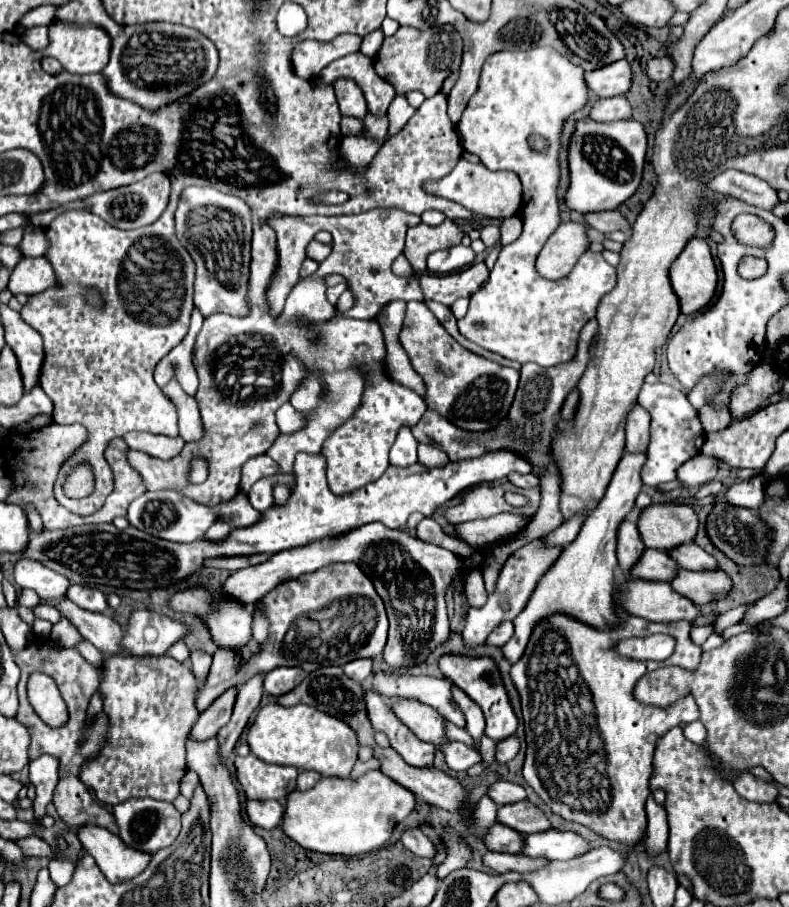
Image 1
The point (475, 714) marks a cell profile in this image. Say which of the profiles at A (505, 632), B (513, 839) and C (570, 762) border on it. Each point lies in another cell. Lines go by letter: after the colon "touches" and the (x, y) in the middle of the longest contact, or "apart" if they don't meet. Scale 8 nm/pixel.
A: apart
B: apart
C: apart

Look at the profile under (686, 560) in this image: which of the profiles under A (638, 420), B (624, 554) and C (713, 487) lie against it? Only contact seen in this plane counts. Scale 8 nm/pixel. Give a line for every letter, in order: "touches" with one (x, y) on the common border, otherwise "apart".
A: apart
B: apart
C: apart

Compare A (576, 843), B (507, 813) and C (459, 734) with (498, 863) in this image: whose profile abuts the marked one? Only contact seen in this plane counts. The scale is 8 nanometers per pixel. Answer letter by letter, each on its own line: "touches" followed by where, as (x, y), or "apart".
A: touches (535, 857)
B: apart
C: apart

